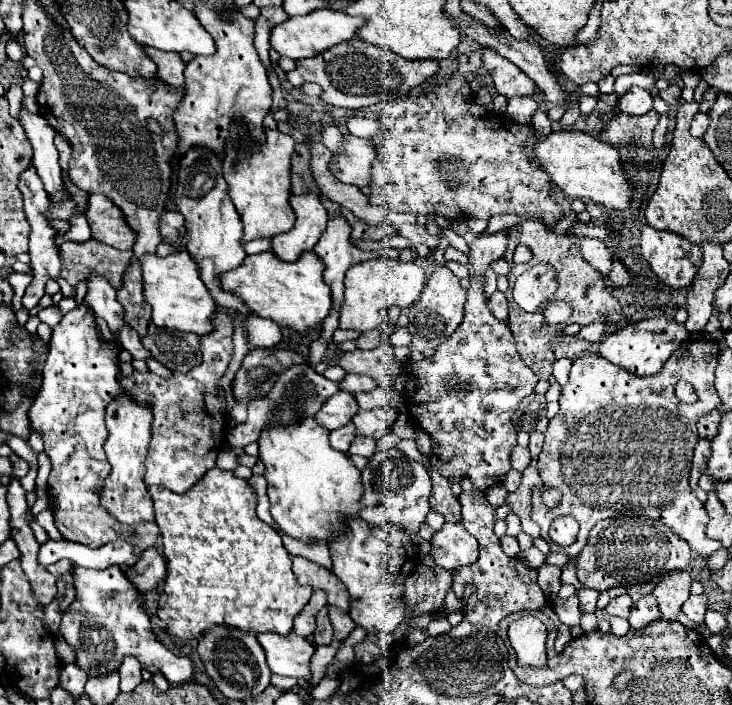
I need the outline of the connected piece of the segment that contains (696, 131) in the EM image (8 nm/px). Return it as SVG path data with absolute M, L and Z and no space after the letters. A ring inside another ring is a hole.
M699 112L699 114L693 118L693 122L691 122L691 134L693 134L693 136L703 136L703 134L707 132L707 124L711 124L709 114Z

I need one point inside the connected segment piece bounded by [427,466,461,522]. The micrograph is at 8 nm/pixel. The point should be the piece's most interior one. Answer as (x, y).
(443, 500)

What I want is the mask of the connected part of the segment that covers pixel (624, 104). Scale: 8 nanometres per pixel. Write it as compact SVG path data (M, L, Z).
M633 88L621 96L621 112L627 112L629 116L643 116L649 110L653 110L653 98L649 90Z

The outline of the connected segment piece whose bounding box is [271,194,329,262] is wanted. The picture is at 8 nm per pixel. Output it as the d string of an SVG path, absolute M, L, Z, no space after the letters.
M315 194L291 196L291 208L297 216L295 226L289 232L271 238L273 252L285 262L295 262L301 252L313 250L329 220L325 206Z

